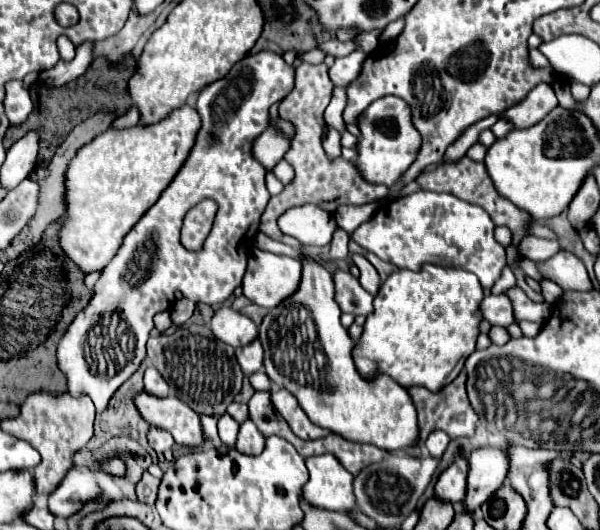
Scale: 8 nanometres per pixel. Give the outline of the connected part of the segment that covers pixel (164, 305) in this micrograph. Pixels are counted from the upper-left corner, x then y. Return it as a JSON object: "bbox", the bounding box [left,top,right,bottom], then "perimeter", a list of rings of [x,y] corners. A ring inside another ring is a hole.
{"bbox":[57,51,295,411],"perimeter":[[[259,51],[259,53],[247,55],[245,59],[241,59],[239,63],[235,63],[235,65],[231,67],[231,71],[229,71],[223,79],[213,81],[213,83],[209,83],[205,89],[199,91],[197,111],[199,111],[199,115],[201,115],[203,125],[201,125],[201,129],[199,129],[197,143],[195,143],[191,155],[187,157],[183,169],[177,173],[177,177],[171,181],[171,185],[161,193],[159,201],[157,201],[157,203],[139,219],[139,223],[125,235],[123,245],[119,247],[117,255],[113,257],[113,261],[109,261],[109,265],[103,269],[103,275],[101,275],[99,281],[95,283],[95,295],[93,295],[93,299],[89,301],[89,305],[87,305],[81,313],[77,313],[77,317],[75,317],[73,323],[69,325],[67,333],[65,333],[63,339],[59,341],[59,347],[57,347],[57,361],[59,361],[59,369],[67,375],[67,389],[69,389],[69,393],[73,393],[75,397],[79,397],[79,395],[83,395],[83,393],[89,395],[89,397],[93,399],[97,411],[103,411],[103,409],[107,407],[109,399],[113,397],[113,393],[119,389],[119,385],[125,383],[125,381],[139,369],[141,361],[145,359],[145,343],[147,343],[147,339],[149,339],[149,331],[153,329],[153,317],[155,317],[157,313],[161,313],[161,311],[171,309],[171,305],[175,303],[175,293],[177,293],[177,291],[181,291],[183,297],[193,297],[193,299],[197,299],[197,303],[195,303],[196,308],[196,305],[200,302],[207,303],[207,305],[223,303],[223,301],[229,299],[229,295],[241,285],[241,279],[243,279],[245,269],[247,269],[249,243],[253,245],[253,241],[255,241],[255,235],[257,235],[257,231],[259,231],[259,219],[261,219],[261,215],[263,215],[263,211],[265,211],[265,207],[267,207],[267,203],[269,203],[269,197],[271,197],[269,191],[267,191],[267,187],[265,187],[265,173],[267,173],[267,171],[263,169],[261,163],[257,163],[257,161],[253,159],[253,155],[251,155],[251,145],[253,145],[253,141],[267,129],[271,105],[275,105],[277,101],[281,101],[281,99],[293,89],[293,85],[295,85],[295,67],[293,67],[293,65],[287,65],[287,63],[283,61],[283,57],[277,55],[277,53],[273,53],[273,51]],[[203,199],[213,199],[213,201],[217,201],[219,211],[217,211],[215,225],[213,225],[213,229],[211,229],[211,233],[209,233],[209,237],[207,237],[203,249],[193,253],[193,251],[187,251],[187,249],[181,245],[181,241],[179,241],[179,229],[181,229],[181,223],[183,223],[185,213],[187,213],[193,205],[197,205],[197,201],[203,201]]]}

